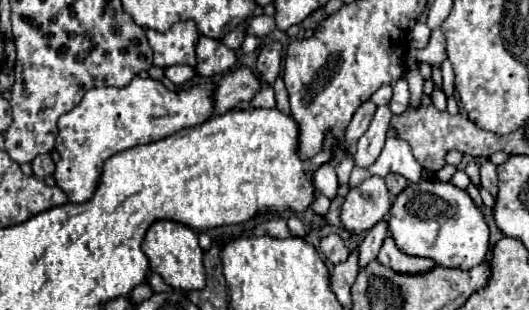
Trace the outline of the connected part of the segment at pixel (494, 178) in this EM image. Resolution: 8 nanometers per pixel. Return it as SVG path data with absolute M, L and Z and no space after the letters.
M490 160L480 164L480 178L482 178L482 188L486 188L492 196L496 196L496 192L498 192L498 174L496 174L496 166Z

